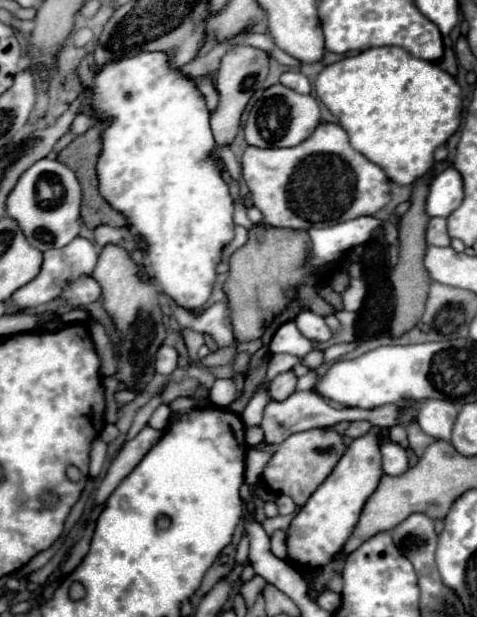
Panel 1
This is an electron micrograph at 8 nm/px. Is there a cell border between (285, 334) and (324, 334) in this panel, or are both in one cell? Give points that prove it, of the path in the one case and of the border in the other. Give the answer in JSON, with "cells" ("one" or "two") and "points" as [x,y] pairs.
{"cells":"two","points":[[294,320],[294,323],[296,324],[296,327],[300,330],[300,333],[304,335],[306,339],[310,339],[310,341],[315,342],[317,346]]}

